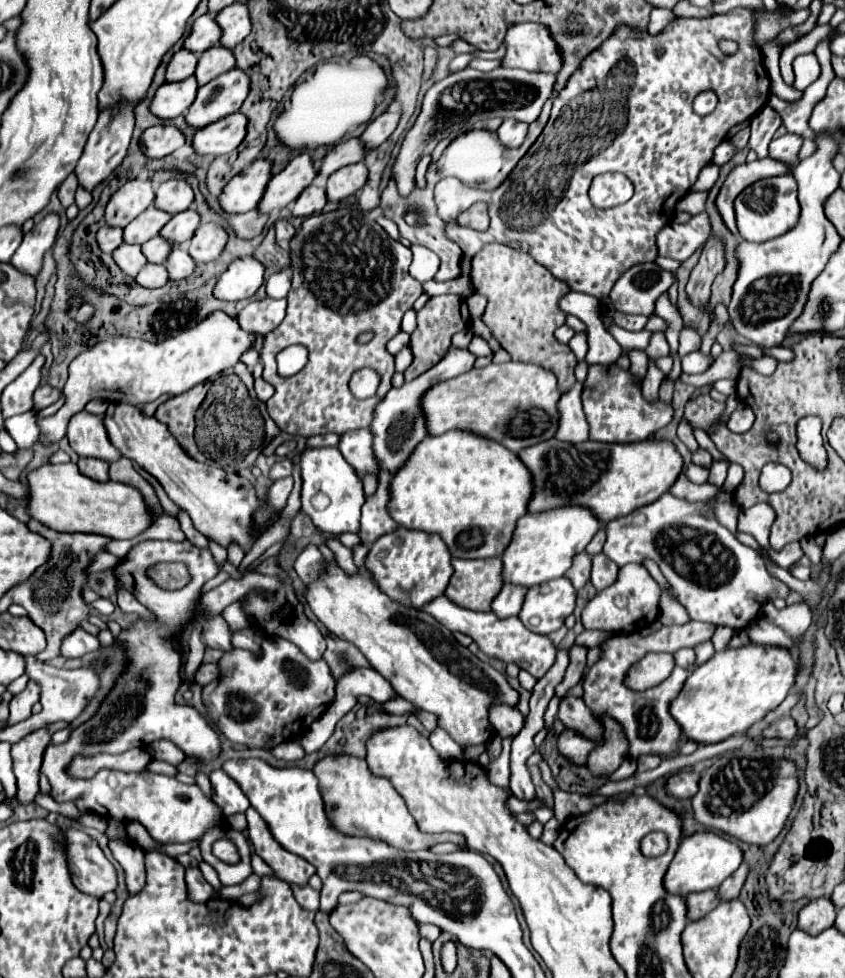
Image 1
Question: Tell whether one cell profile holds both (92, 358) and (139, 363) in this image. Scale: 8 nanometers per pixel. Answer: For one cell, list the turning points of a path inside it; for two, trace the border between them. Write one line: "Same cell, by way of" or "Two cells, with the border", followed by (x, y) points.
Same cell, by way of (134, 358)

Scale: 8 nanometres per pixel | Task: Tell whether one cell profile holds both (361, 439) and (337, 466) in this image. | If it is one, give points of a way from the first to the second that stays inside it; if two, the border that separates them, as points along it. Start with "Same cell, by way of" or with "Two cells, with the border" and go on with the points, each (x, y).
Two cells, with the border (338, 446), (343, 457), (349, 462), (349, 465), (353, 466), (357, 475), (362, 478)

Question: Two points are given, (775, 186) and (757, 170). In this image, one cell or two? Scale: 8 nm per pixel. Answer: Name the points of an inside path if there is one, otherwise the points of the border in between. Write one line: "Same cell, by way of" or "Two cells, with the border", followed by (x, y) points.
Two cells, with the border (738, 234), (734, 202), (739, 193), (755, 183), (755, 181), (791, 173)

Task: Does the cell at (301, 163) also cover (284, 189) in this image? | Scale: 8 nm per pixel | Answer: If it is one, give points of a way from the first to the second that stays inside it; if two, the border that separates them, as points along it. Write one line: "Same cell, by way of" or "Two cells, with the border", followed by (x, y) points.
Same cell, by way of (293, 179)

